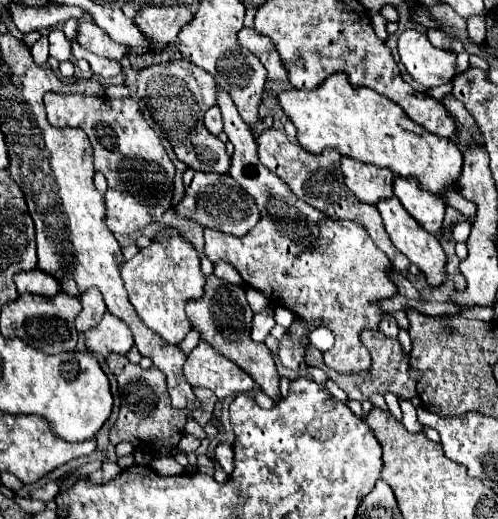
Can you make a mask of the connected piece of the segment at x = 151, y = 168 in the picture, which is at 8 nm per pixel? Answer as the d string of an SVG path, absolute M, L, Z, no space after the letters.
M46 93L44 107L52 125L80 127L88 135L94 149L94 169L102 171L108 179L108 191L104 195L106 225L114 235L140 233L170 209L174 163L134 99Z

